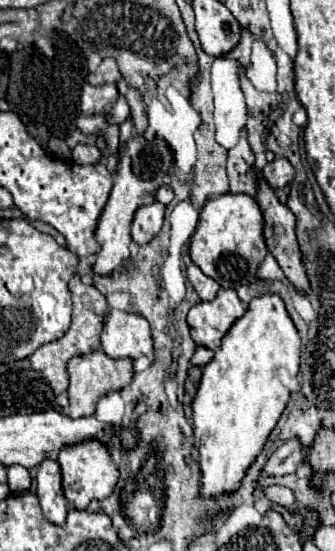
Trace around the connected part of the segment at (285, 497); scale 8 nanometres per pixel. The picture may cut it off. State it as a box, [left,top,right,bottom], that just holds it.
[265,487,295,509]

